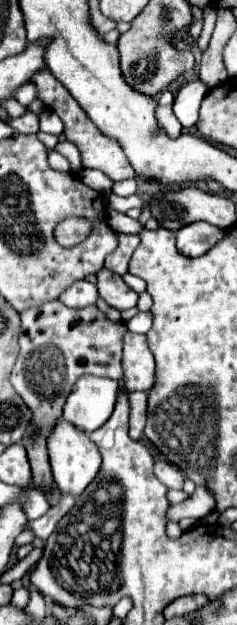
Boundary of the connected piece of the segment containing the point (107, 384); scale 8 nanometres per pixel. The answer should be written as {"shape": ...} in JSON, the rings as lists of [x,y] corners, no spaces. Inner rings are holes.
{"shape":[[[79,376],[63,406],[63,418],[85,432],[97,430],[113,412],[119,382],[111,378]]]}

